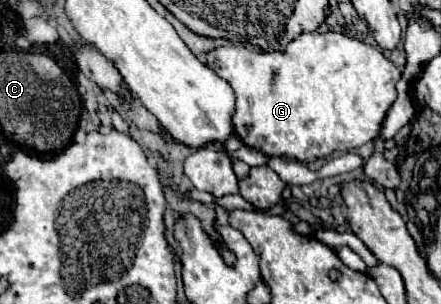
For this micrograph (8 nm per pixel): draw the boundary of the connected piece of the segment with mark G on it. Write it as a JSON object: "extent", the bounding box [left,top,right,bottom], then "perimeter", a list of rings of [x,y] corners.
{"extent":[207,32,401,162],"perimeter":[[[311,32],[293,40],[285,52],[251,52],[243,46],[221,46],[207,54],[207,66],[231,84],[237,110],[233,116],[235,134],[243,144],[265,152],[267,156],[285,156],[299,162],[311,162],[335,152],[351,152],[379,136],[387,110],[397,98],[395,84],[401,72],[379,48],[339,32]]]}

